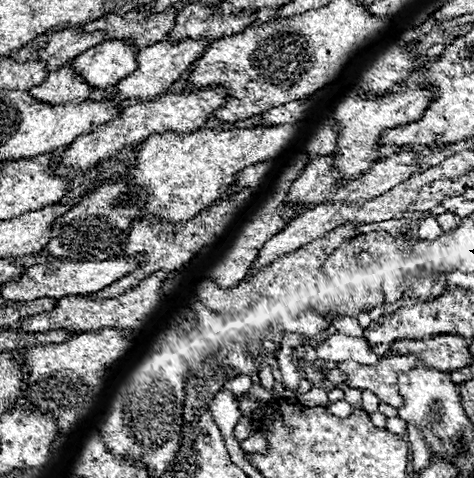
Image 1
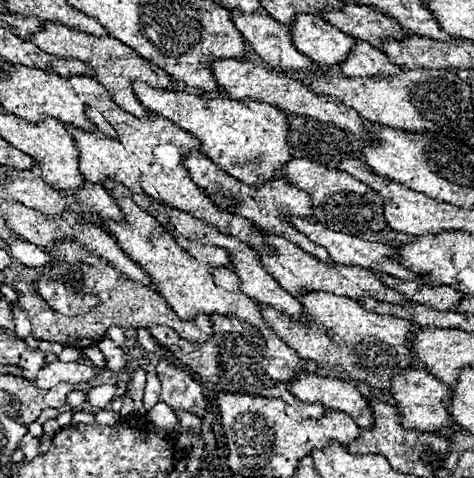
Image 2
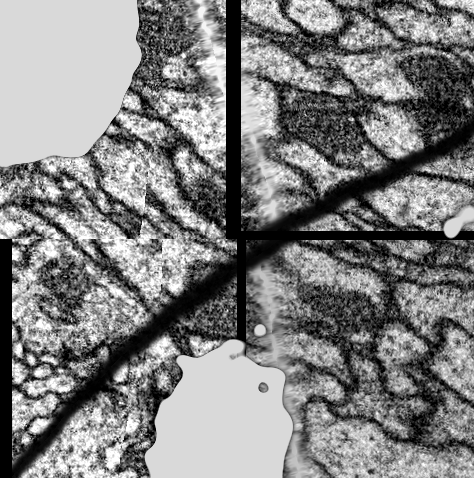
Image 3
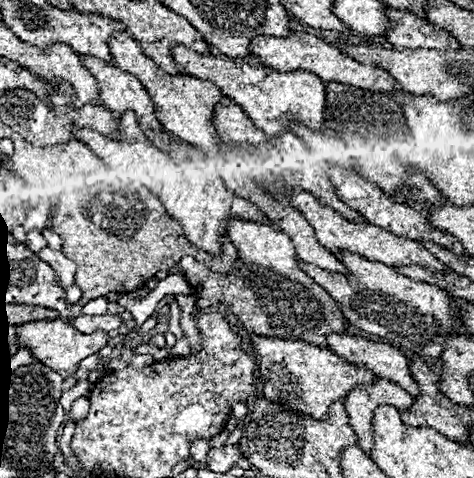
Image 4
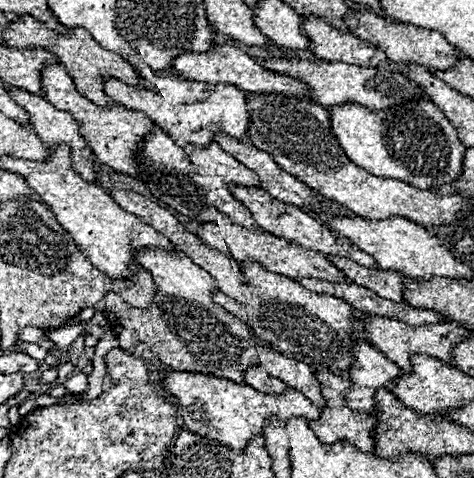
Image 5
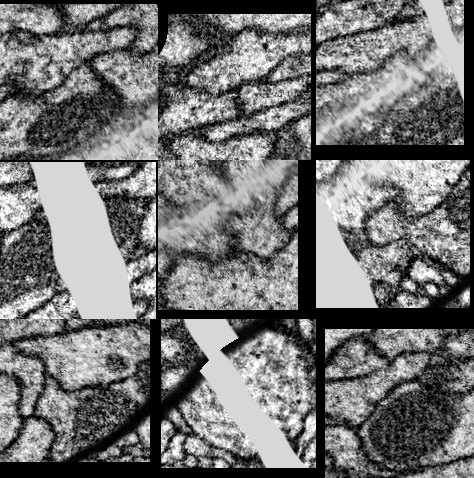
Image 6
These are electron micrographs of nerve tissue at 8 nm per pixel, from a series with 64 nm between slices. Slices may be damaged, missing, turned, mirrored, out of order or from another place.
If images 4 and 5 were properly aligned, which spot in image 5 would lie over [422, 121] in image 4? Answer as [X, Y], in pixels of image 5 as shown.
[354, 137]

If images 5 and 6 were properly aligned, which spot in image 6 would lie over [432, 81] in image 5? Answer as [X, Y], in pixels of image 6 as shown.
[388, 368]

